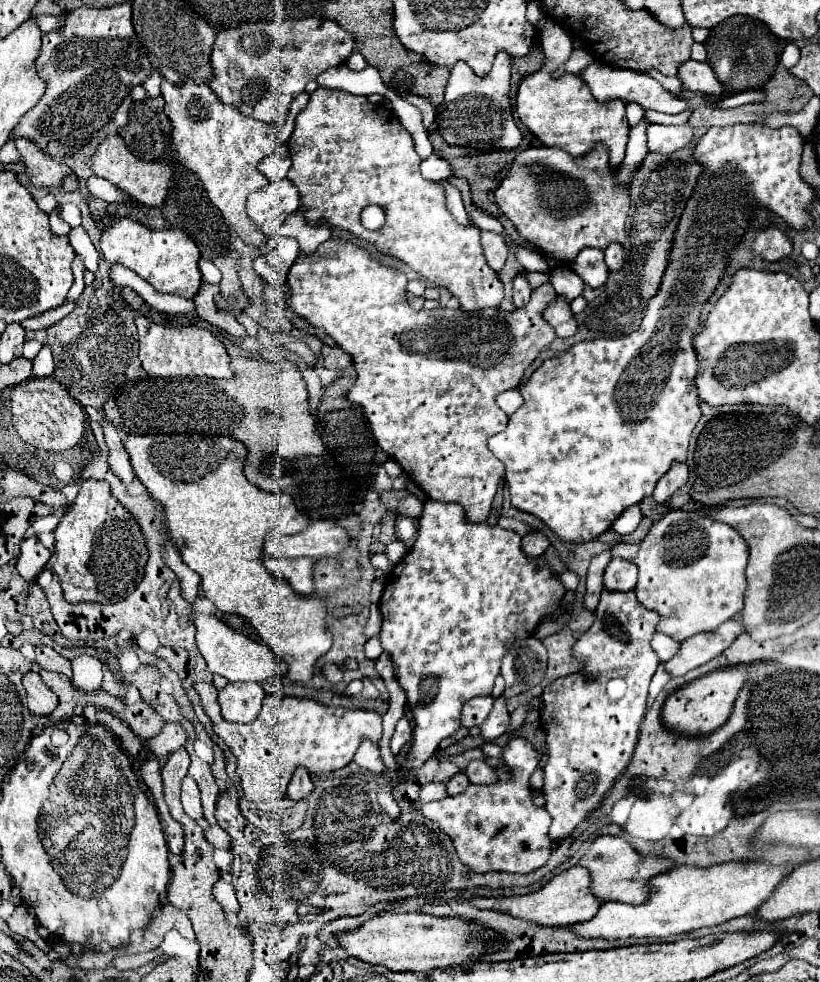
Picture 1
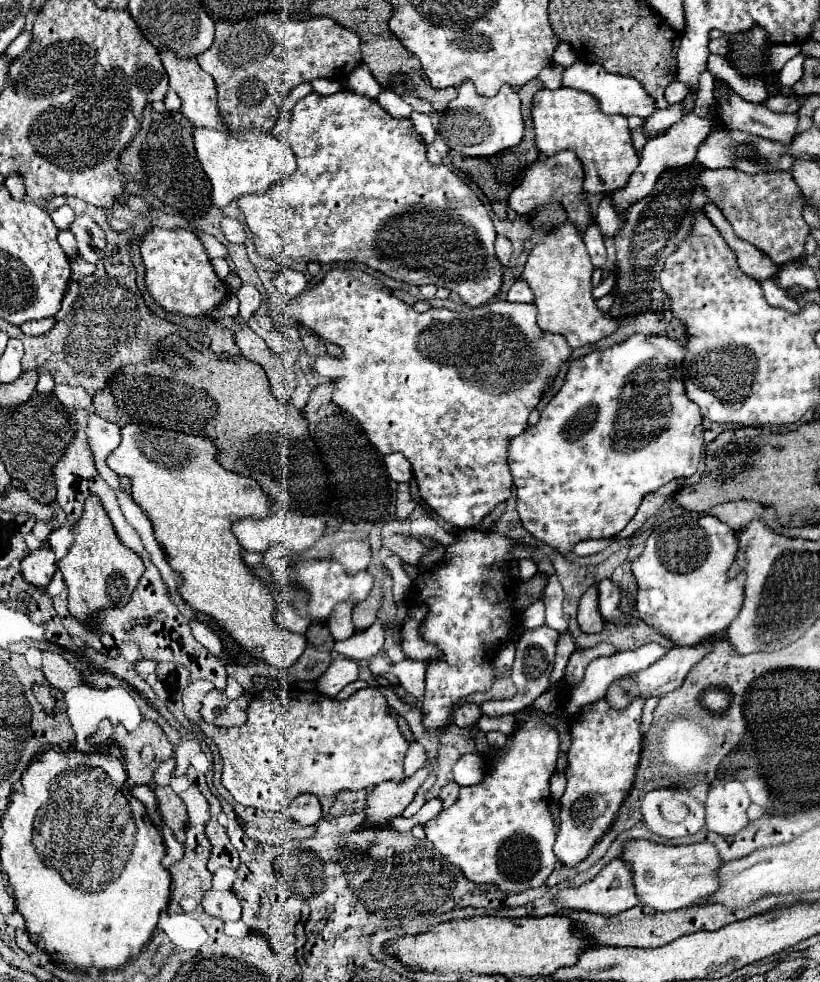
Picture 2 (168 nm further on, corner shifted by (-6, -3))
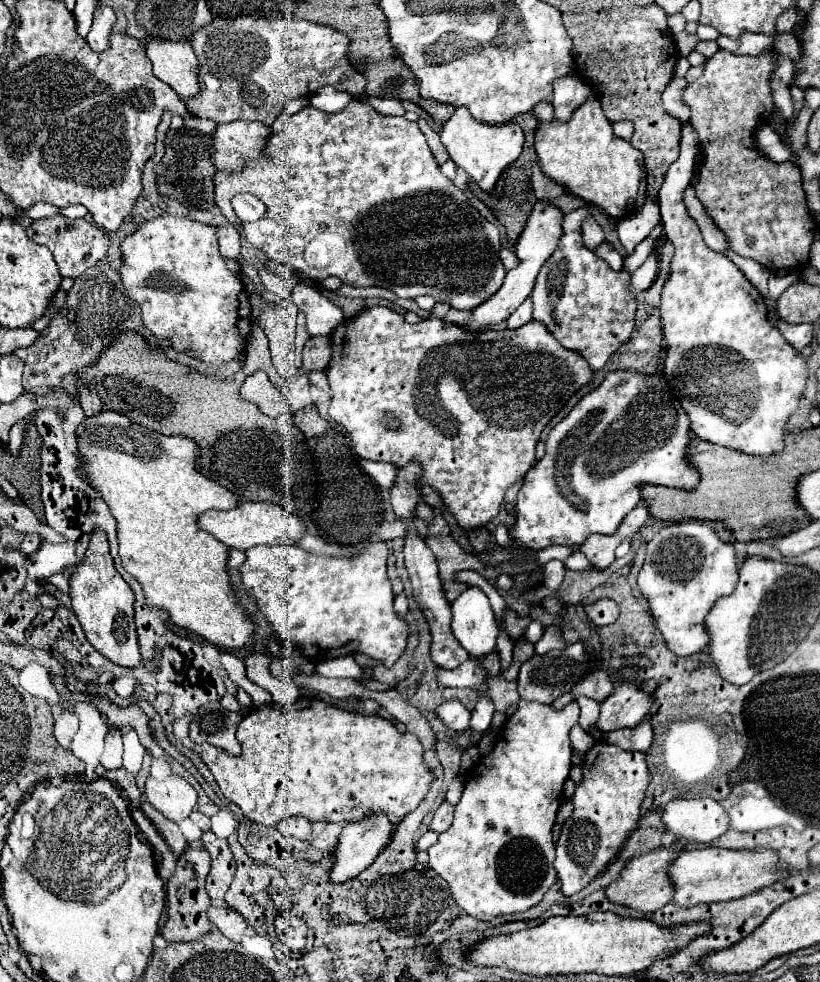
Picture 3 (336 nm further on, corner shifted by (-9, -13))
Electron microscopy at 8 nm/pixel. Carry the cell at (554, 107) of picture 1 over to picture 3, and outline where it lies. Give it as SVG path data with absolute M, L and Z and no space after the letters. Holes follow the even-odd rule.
M589 96L589 100L585 100L575 110L575 114L569 122L553 120L553 122L539 123L535 132L535 152L541 172L547 178L551 178L559 186L563 186L569 194L583 198L587 204L593 204L593 206L605 210L605 214L613 220L627 218L629 212L643 206L643 202L645 202L645 192L647 192L647 176L645 174L647 172L645 172L643 154L639 150L635 150L629 142L615 138L611 122L605 118L603 108L595 96Z

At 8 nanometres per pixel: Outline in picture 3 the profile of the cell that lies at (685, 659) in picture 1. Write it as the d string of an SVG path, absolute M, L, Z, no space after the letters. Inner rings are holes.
M617 684L615 692L601 704L601 714L597 728L603 732L633 728L649 712L653 704L653 694L645 692L637 684Z

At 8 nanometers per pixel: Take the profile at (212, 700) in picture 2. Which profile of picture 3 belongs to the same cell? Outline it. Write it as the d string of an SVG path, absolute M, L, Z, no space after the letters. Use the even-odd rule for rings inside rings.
M219 702L203 704L189 724L189 738L197 744L207 742L215 748L221 748L229 756L239 756L241 744L235 738L235 730L241 720L241 712L223 710Z

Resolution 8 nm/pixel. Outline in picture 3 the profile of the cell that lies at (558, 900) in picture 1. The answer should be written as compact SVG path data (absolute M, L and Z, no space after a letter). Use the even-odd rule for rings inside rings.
M673 840L667 846L659 846L659 848L651 850L651 852L645 852L645 854L633 858L625 866L621 876L611 886L607 886L607 890L605 890L607 898L611 902L615 902L615 904L629 906L629 908L633 908L637 912L643 912L643 914L663 908L665 904L671 902L671 896L675 894L671 878L667 876L667 868L669 868L671 862L675 862L679 852L683 852L683 850L685 850L685 842L683 840Z

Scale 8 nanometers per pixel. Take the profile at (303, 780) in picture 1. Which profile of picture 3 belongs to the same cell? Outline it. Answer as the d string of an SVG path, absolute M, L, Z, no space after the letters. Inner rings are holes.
M301 816L287 818L277 828L283 832L283 836L293 836L293 838L299 838L299 840L305 840L311 834L311 822L303 820Z

